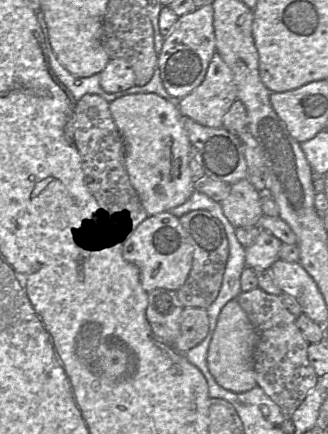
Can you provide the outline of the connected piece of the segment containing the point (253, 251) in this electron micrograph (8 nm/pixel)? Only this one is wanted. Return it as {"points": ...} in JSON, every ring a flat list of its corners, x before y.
{"points":[[260,230,255,242,245,248,246,266,254,271,269,270,280,259,279,250,282,242,266,230]]}

